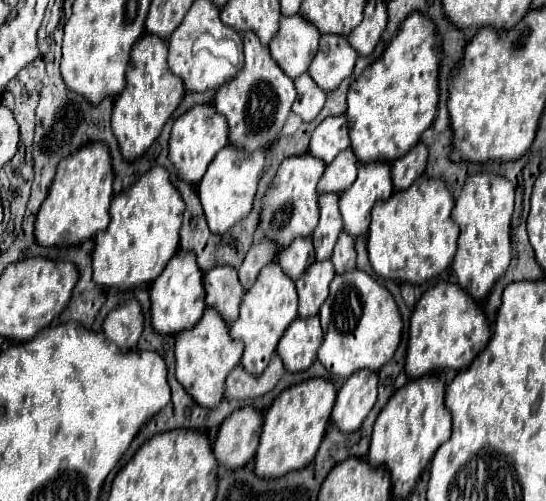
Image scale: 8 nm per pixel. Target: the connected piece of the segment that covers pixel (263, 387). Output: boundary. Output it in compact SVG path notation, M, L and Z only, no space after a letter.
M278 355L270 359L270 365L262 373L262 377L254 377L244 371L240 365L230 371L226 379L226 399L256 399L274 389L278 379L284 373L284 365Z

